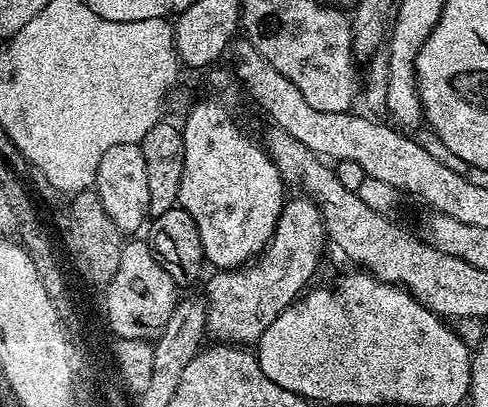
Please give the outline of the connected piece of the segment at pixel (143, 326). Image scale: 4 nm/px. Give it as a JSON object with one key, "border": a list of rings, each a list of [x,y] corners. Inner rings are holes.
{"border":[[[133,238],[130,242],[122,243],[121,253],[119,254],[119,270],[115,270],[115,278],[111,278],[109,288],[103,293],[105,299],[105,316],[109,319],[109,328],[117,338],[137,338],[139,340],[152,341],[157,333],[161,331],[162,326],[171,318],[179,299],[179,285],[159,266],[157,256],[152,247],[145,244],[141,238]]]}

